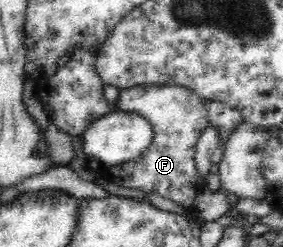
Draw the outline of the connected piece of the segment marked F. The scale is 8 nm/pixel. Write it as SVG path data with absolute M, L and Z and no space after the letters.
M153 84L119 89L115 103L116 110L134 112L149 120L153 138L149 147L136 159L102 171L103 179L122 188L158 192L184 210L191 210L199 192L206 186L205 178L198 174L195 161L197 140L209 124L205 100L178 84Z

